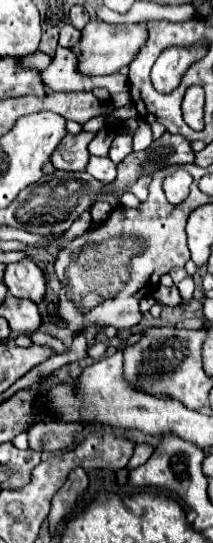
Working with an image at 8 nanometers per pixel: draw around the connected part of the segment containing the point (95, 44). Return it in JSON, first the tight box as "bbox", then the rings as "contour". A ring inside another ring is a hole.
{"bbox":[79,21,147,75],"contour":[[[89,21],[83,29],[81,43],[79,43],[79,69],[83,75],[109,75],[117,73],[121,67],[129,65],[141,45],[147,41],[147,27],[145,25],[109,25],[103,21]]]}

